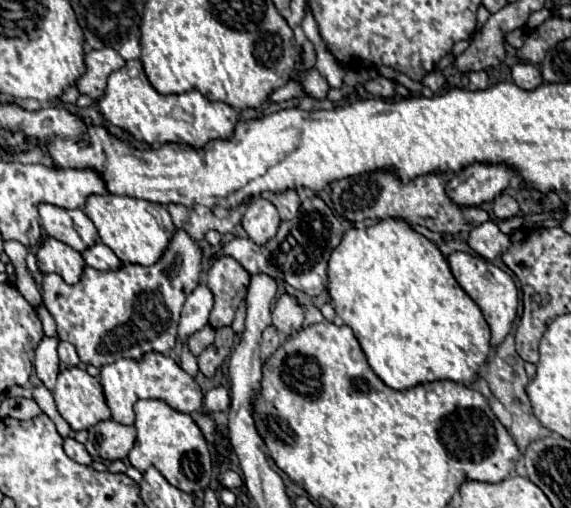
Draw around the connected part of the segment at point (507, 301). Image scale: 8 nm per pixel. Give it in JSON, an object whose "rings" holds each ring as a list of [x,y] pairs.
{"rings":[[[452,253],[448,257],[448,263],[450,263],[452,273],[454,273],[456,281],[460,283],[460,287],[476,301],[476,305],[484,313],[484,317],[490,325],[490,331],[492,331],[490,345],[498,347],[506,339],[506,335],[510,333],[512,323],[516,319],[516,311],[518,311],[516,283],[512,281],[512,277],[508,273],[504,273],[502,269],[498,269],[496,265],[492,265],[490,261],[486,261],[482,257],[472,257],[468,253]]]}

